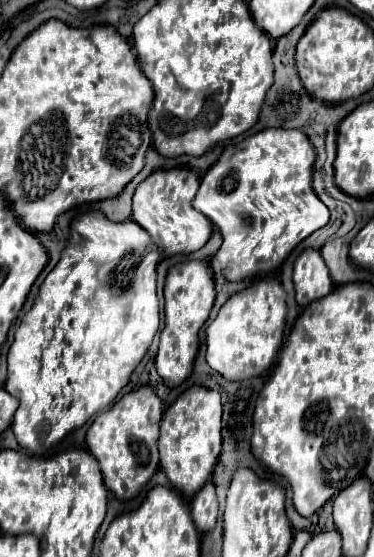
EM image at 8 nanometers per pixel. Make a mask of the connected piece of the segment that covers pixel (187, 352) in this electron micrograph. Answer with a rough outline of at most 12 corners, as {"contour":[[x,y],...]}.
{"contour":[[207,262],[175,264],[155,368],[165,386],[193,370],[215,302]]}

